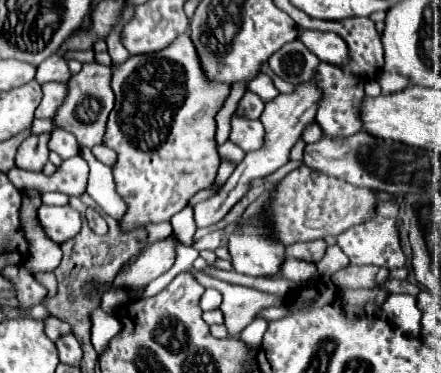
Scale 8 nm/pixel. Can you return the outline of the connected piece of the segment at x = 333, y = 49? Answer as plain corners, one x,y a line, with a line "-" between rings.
302,30
298,40
312,50
322,62
342,66
348,60
348,48
344,40
338,34
332,32
312,32
312,30

